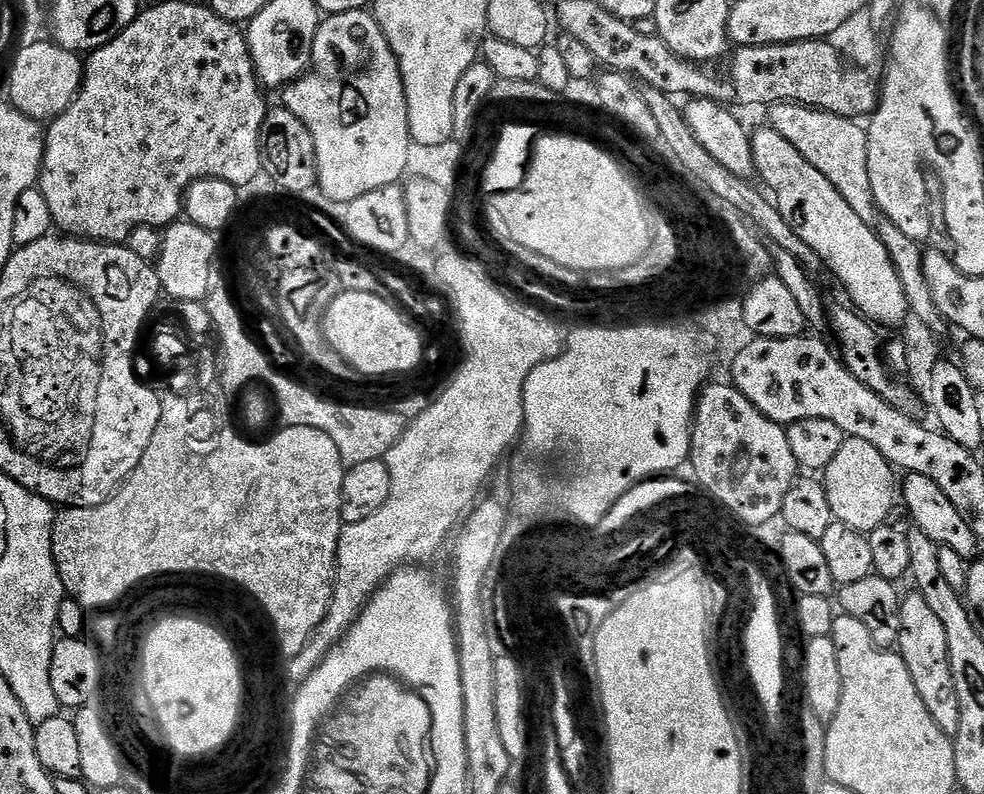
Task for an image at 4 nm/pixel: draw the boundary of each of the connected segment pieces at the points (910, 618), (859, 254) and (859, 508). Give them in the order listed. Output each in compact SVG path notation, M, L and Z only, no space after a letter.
M919 594L905 595L900 602L902 614L902 630L898 641L900 657L906 662L906 670L910 670L910 678L914 678L914 690L918 690L918 698L926 702L926 710L930 710L930 718L934 718L942 731L954 738L958 734L958 722L962 722L962 710L958 706L958 690L954 690L954 674L950 674L950 662L946 650L946 630L942 630L942 622L930 611L930 606Z
M763 126L757 132L753 131L751 138L759 183L774 197L776 209L796 231L798 238L818 254L825 269L829 268L836 275L837 282L853 300L855 311L876 326L903 325L909 315L906 290L902 290L898 270L894 270L894 262L890 262L890 254L886 254L886 246L882 246L875 227L858 218L858 214L850 210L846 198L842 198L822 171L815 169L775 129Z
M845 439L830 466L822 473L826 498L830 498L832 519L854 530L869 534L876 527L889 523L888 515L898 504L898 476L891 464L869 442Z

